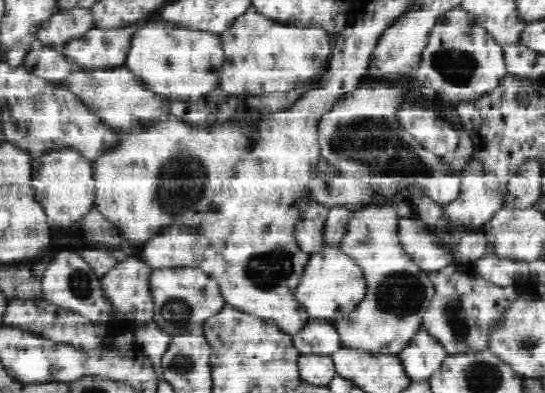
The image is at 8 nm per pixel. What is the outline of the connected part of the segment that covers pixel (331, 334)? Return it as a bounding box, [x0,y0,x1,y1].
[293,319,342,355]

